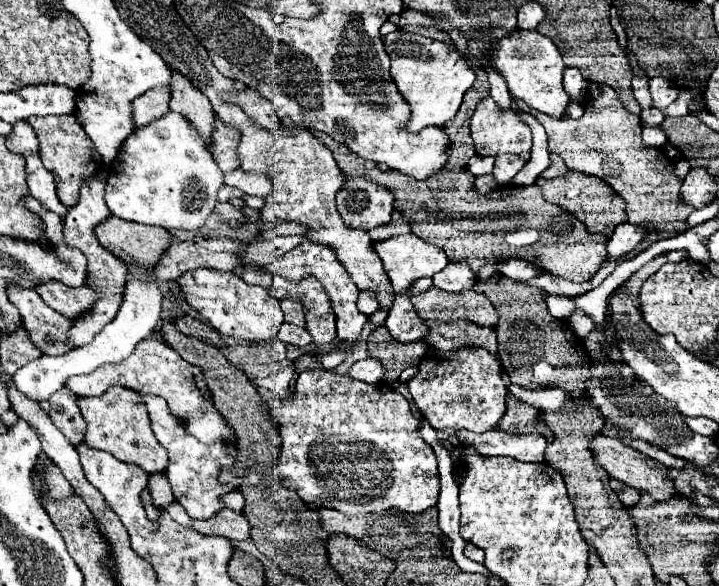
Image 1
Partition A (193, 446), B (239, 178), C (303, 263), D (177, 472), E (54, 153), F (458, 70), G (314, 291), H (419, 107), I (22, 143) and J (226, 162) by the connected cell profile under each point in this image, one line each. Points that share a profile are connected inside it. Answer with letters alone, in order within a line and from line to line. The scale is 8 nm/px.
A D
B
C
E
F H
G
I
J

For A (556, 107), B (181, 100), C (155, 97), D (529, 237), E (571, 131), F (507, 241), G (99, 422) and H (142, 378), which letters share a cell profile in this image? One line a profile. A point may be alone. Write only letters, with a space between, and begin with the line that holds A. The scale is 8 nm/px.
A
B
C
D F
E
G
H

